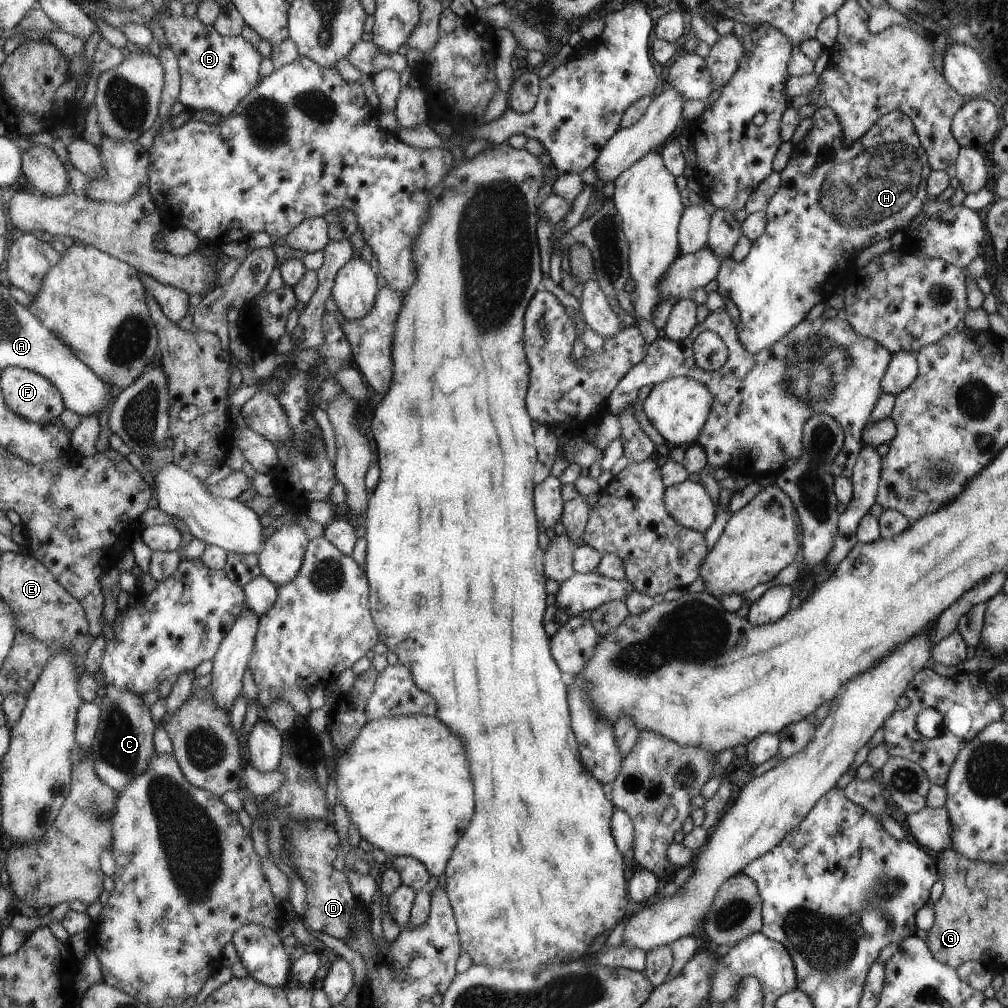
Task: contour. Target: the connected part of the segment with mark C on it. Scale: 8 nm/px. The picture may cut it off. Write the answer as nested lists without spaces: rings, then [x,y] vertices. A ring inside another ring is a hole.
[[[113,685],[105,686],[104,697],[100,699],[102,710],[100,725],[91,746],[94,755],[94,768],[104,783],[122,791],[134,776],[145,770],[153,754],[153,720],[149,706],[143,704],[141,696]]]

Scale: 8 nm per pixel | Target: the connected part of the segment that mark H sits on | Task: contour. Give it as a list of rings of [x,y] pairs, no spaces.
[[[819,107],[815,109],[812,116],[812,128],[798,142],[792,145],[789,159],[785,167],[780,171],[780,181],[778,189],[769,199],[767,206],[764,208],[766,223],[763,232],[751,241],[751,248],[747,256],[741,262],[735,262],[733,259],[726,257],[720,260],[719,272],[716,275],[718,283],[717,294],[726,295],[737,308],[740,314],[739,323],[736,324],[736,331],[740,339],[740,343],[744,345],[744,349],[750,353],[763,351],[769,348],[779,339],[784,338],[793,327],[796,327],[805,319],[808,310],[817,303],[822,303],[825,298],[837,295],[845,284],[847,274],[847,266],[870,244],[875,244],[883,238],[890,238],[895,232],[903,232],[907,230],[910,220],[916,217],[921,209],[930,200],[927,191],[927,176],[931,174],[931,168],[928,166],[928,156],[924,151],[923,145],[920,143],[919,137],[916,135],[916,129],[912,120],[898,110],[892,110],[880,116],[859,139],[855,139],[852,143],[846,143],[844,140],[844,131],[841,128],[839,117],[829,107]]]

